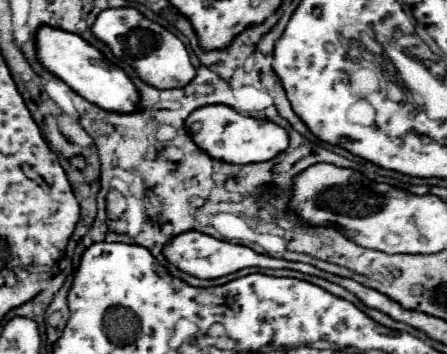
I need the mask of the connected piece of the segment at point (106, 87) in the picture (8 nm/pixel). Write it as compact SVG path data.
M43 26L37 32L37 56L49 72L59 76L71 90L75 90L79 96L83 96L91 104L107 112L117 112L117 114L139 112L141 94L137 92L133 80L119 66L115 64L109 66L105 56L95 46L85 42L81 36Z

